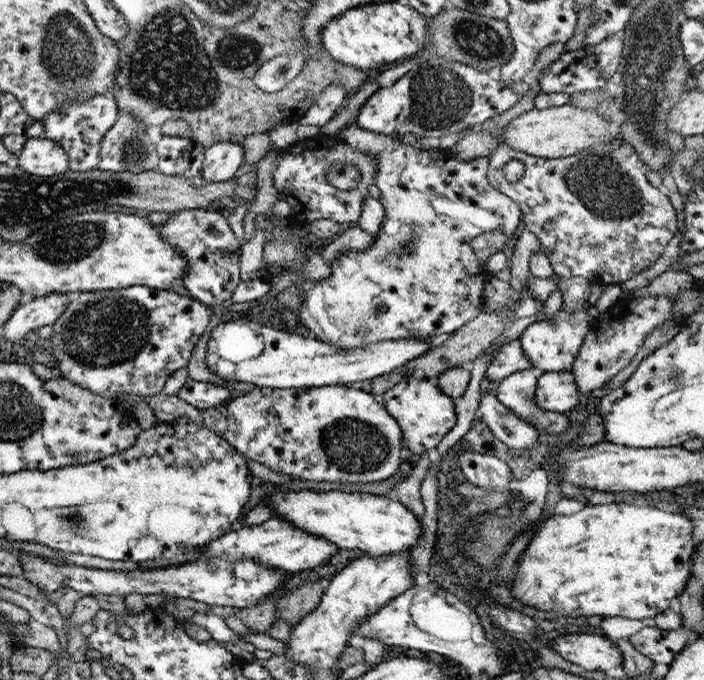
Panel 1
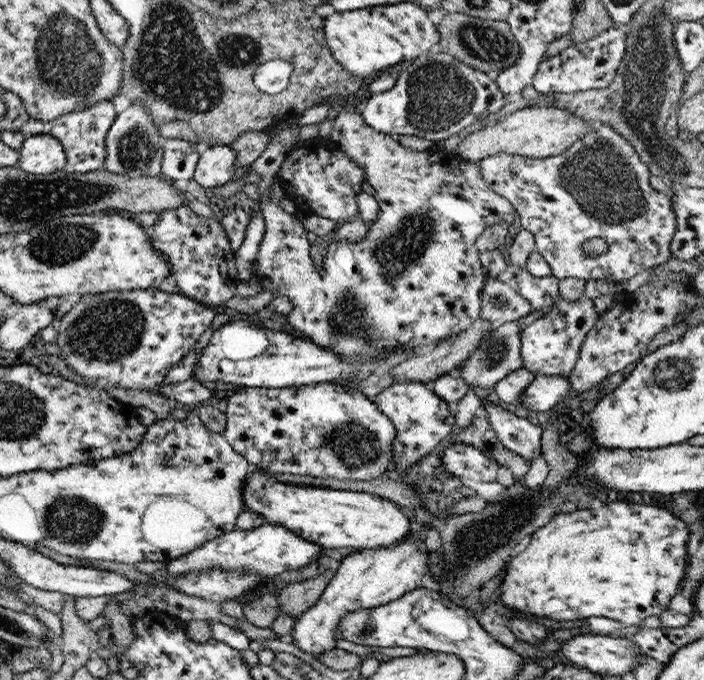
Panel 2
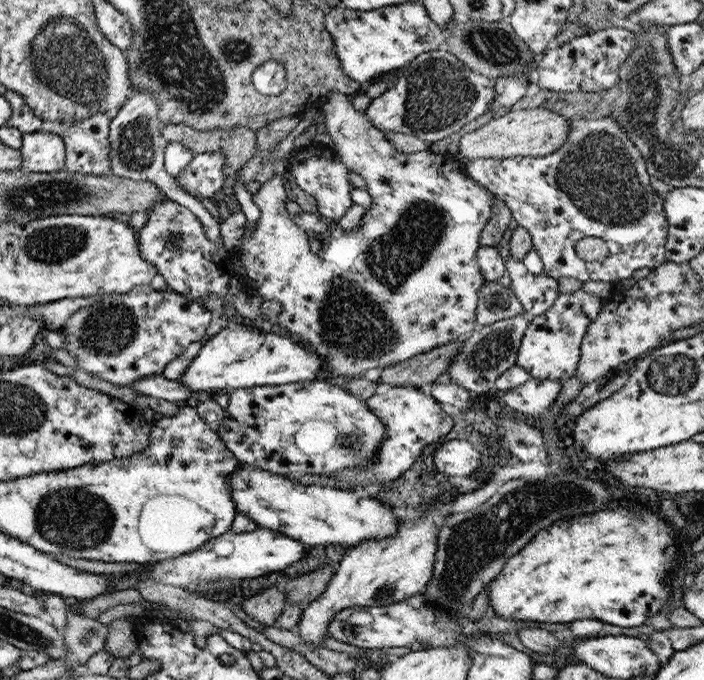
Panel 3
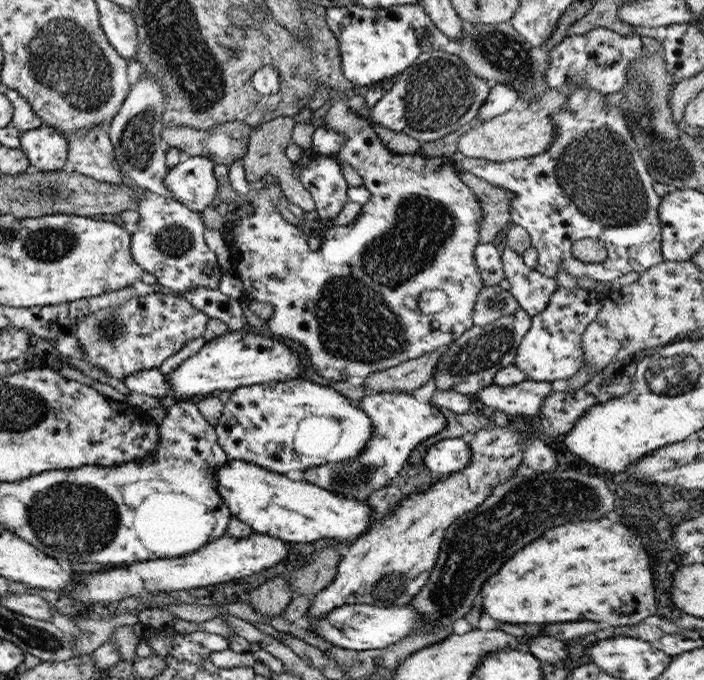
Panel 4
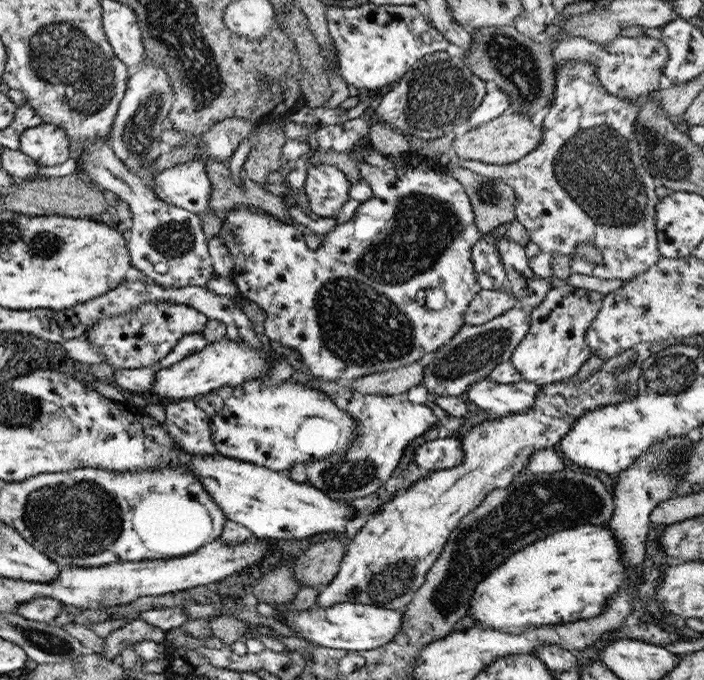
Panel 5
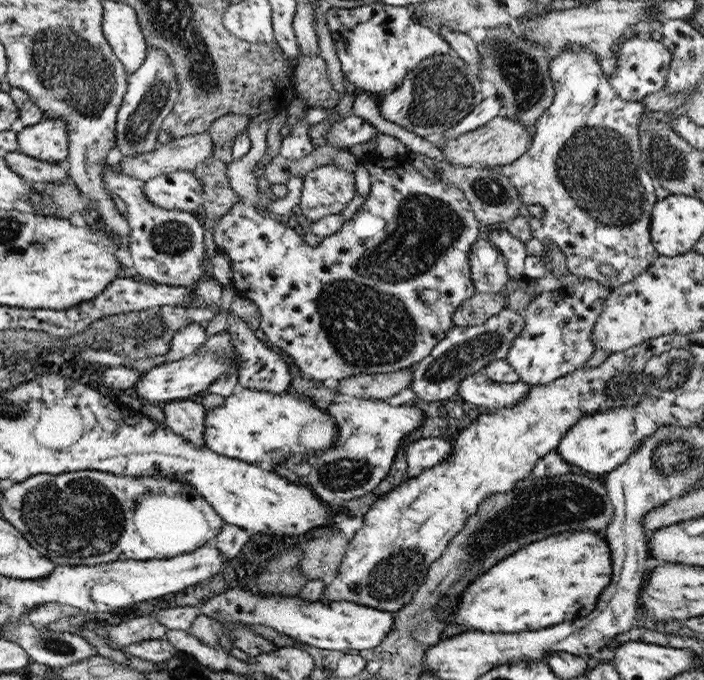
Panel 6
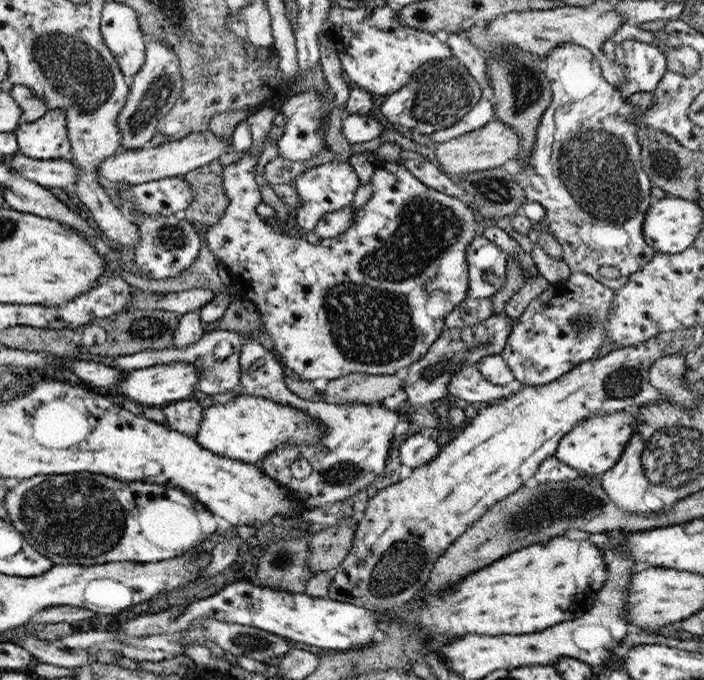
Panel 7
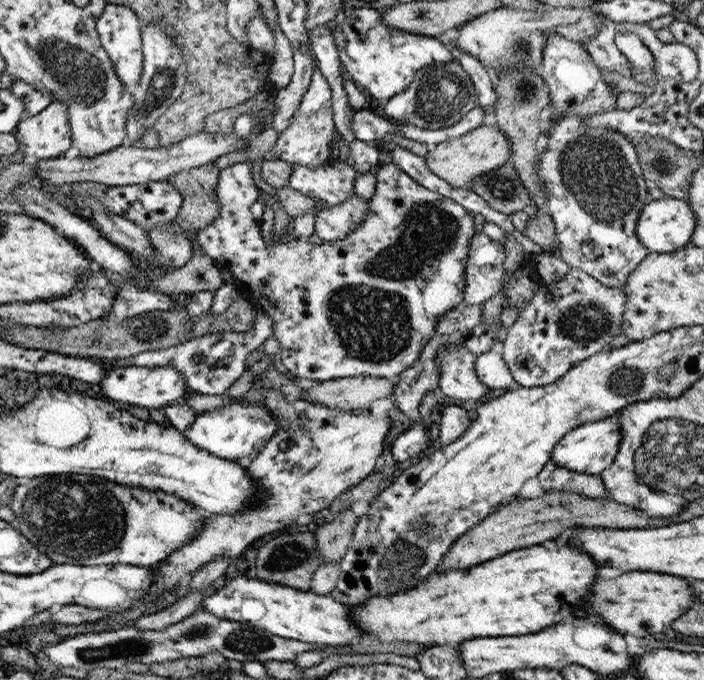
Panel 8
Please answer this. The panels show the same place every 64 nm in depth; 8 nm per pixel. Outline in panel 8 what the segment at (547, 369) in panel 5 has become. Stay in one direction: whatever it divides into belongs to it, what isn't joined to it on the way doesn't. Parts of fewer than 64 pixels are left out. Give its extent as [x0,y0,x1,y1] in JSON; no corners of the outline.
[499,269,623,386]

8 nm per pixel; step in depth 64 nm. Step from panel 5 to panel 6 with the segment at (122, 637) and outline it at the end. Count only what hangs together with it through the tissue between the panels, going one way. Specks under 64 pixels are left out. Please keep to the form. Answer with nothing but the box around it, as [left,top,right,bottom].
[104,616,166,650]

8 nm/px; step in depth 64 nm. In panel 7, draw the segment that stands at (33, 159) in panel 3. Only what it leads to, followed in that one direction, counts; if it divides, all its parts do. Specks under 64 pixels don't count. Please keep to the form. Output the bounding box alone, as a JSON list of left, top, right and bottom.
[14,108,69,160]

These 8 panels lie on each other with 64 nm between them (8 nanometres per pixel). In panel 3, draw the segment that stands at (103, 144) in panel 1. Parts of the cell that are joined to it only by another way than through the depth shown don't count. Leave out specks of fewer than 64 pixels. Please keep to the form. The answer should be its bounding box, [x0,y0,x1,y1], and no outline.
[107,91,221,241]

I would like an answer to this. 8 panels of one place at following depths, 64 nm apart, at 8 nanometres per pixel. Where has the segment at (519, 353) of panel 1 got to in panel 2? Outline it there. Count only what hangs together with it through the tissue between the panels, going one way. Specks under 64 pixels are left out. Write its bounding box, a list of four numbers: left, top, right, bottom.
[457,320,521,389]

